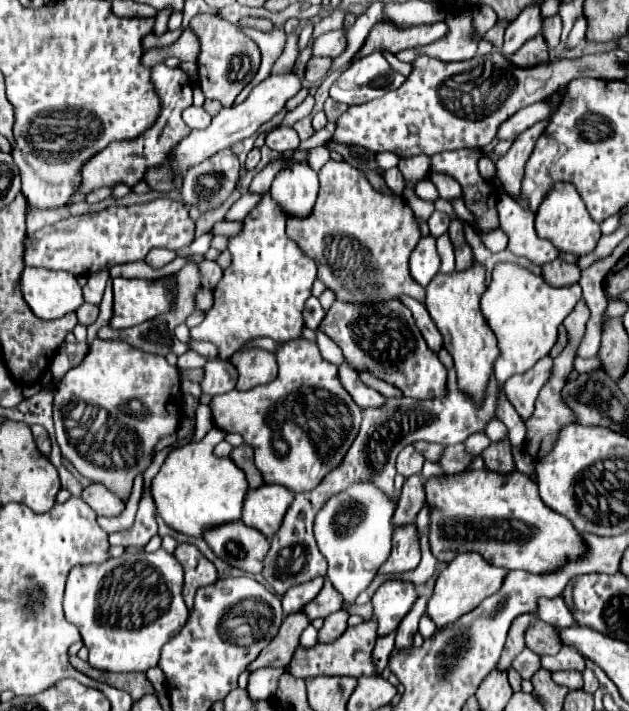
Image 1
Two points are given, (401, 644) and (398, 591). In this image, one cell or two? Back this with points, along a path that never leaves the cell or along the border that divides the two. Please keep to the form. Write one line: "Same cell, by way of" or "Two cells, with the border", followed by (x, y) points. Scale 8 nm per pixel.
Two cells, with the border (395, 633), (400, 622), (410, 612), (411, 607), (414, 606), (419, 597)

